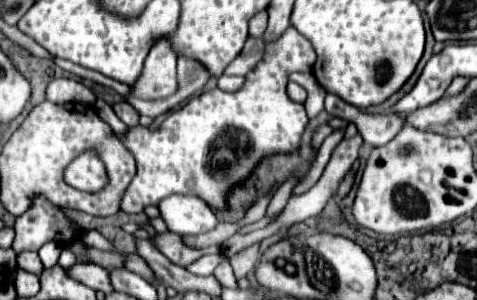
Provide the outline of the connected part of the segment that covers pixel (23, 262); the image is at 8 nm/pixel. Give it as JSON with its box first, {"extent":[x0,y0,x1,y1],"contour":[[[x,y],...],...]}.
{"extent":[16,250,42,274],"contour":[[[24,250],[16,256],[16,262],[18,262],[18,268],[24,268],[28,272],[34,272],[34,274],[40,274],[42,272],[42,262],[38,258],[38,252],[30,252],[30,250]]]}

